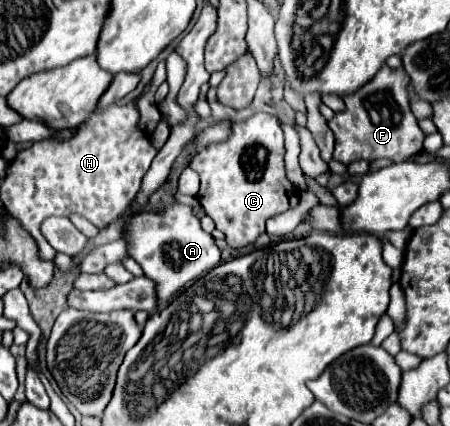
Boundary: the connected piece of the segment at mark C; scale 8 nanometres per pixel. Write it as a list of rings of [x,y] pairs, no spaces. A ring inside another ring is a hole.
[[[257,112],[251,118],[237,122],[233,126],[233,134],[229,136],[227,142],[207,146],[189,164],[201,176],[201,190],[197,194],[197,200],[205,208],[205,214],[213,218],[215,228],[219,228],[225,234],[225,240],[229,246],[241,248],[241,246],[255,242],[257,236],[265,230],[265,220],[289,210],[291,204],[295,206],[299,202],[299,198],[295,194],[295,186],[285,176],[283,154],[285,154],[283,130],[279,126],[279,120],[271,114]]]

